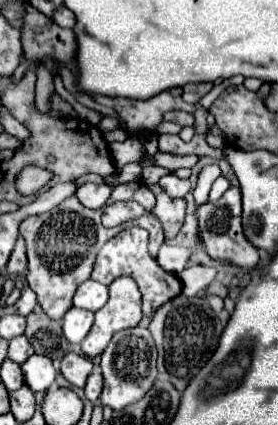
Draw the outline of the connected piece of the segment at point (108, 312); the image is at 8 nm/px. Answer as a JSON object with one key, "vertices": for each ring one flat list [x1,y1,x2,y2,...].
{"vertices":[[117,278,109,286,107,304,95,312,93,330,81,342,85,356,99,356,119,330,133,328,141,320,141,292,133,278]]}

